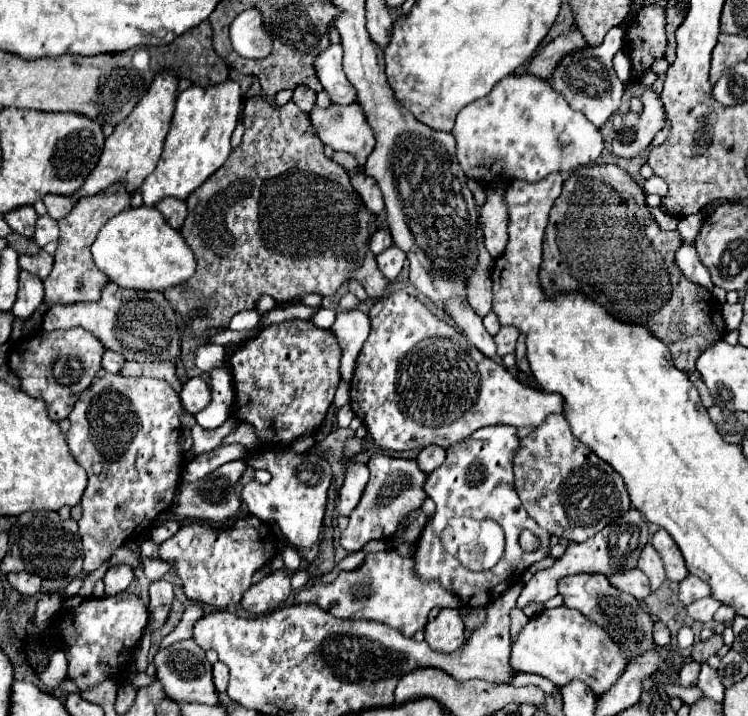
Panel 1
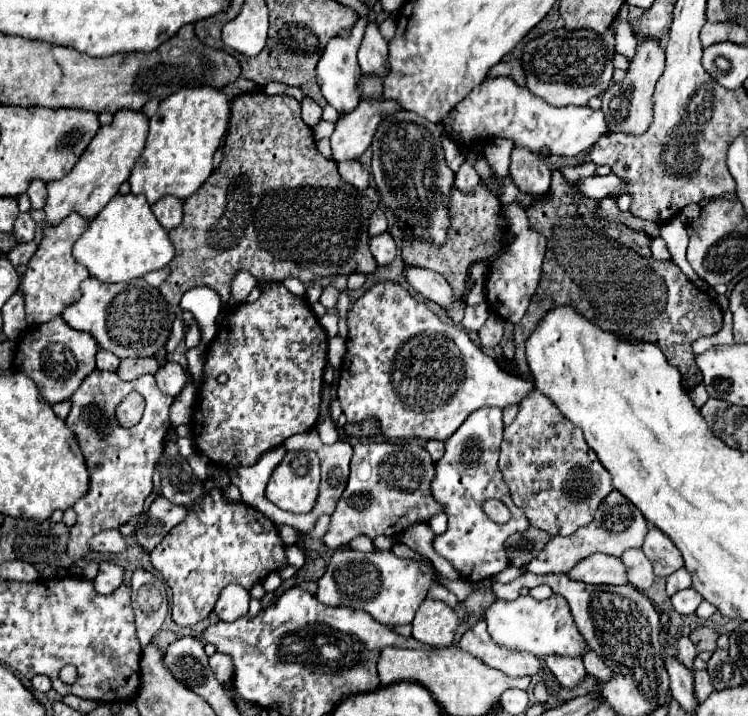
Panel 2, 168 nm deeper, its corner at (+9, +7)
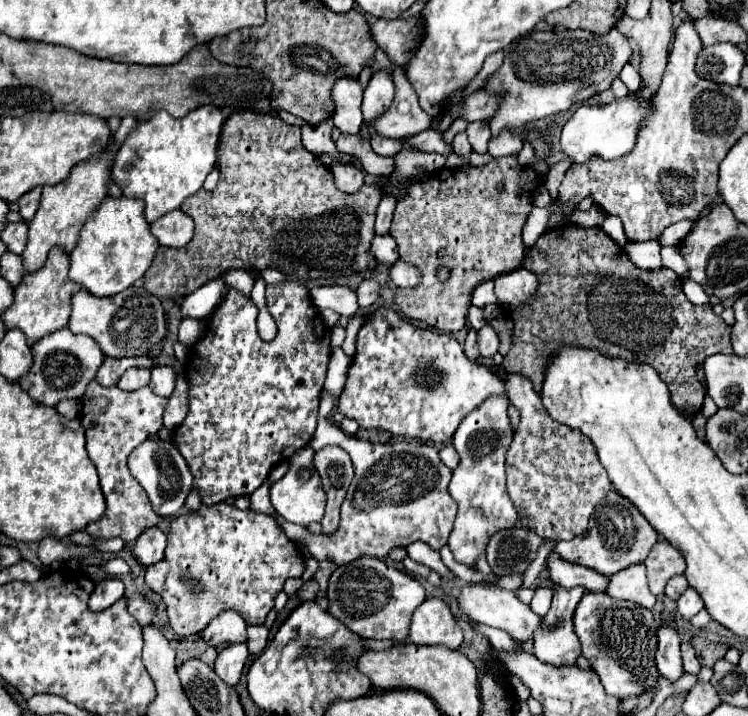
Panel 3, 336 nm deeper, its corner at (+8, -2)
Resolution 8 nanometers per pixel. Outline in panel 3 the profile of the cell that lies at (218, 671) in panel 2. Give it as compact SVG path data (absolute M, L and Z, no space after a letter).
M246 643L230 645L218 653L216 663L214 663L214 671L229 686L234 687L240 680L240 673L244 669L246 659L248 659Z

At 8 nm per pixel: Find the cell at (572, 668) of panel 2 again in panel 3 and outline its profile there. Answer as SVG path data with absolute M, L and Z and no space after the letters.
M554 587L552 589L552 607L550 611L544 615L542 621L542 631L538 631L538 635L534 635L534 655L550 665L574 665L576 657L580 655L580 641L574 633L574 625L572 625L572 617L574 611L582 599L582 595L586 593L584 587L572 587L572 589L564 589L564 587Z

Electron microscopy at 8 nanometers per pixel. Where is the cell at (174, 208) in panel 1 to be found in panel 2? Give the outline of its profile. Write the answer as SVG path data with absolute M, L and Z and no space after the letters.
M169 196L169 198L157 200L157 202L151 206L151 210L153 210L155 218L159 220L159 224L161 224L165 230L171 230L171 228L179 226L179 222L181 222L181 218L183 218L183 208L181 208L181 206L183 206L183 204L181 204L179 198Z

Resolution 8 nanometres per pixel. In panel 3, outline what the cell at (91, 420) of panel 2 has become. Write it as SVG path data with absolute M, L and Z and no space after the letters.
M92 381L86 389L86 395L82 397L82 427L86 429L86 451L90 461L96 465L96 471L100 475L100 485L106 497L106 513L100 521L90 523L86 531L92 537L120 537L126 543L132 543L138 539L138 535L154 527L162 521L160 515L154 515L152 505L140 483L130 475L126 459L132 453L132 449L138 447L138 443L146 441L150 435L158 433L162 427L162 413L166 407L166 399L158 397L150 387L142 387L138 391L126 393L118 387L102 387L96 381Z

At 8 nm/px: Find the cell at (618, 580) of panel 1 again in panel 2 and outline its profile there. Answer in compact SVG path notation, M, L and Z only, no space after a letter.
M593 554L569 570L569 578L587 584L627 584L625 564L607 554Z

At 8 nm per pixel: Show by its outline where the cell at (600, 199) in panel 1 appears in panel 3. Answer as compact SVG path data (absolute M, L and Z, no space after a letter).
M562 225L546 231L538 243L526 251L522 267L538 275L538 291L526 307L518 307L512 315L512 347L502 361L506 371L526 375L532 381L534 391L542 391L546 363L560 351L560 347L572 345L596 349L606 357L652 365L668 385L670 399L680 415L692 417L702 409L706 391L696 375L696 369L714 353L732 353L730 325L726 325L722 317L714 315L710 305L692 305L682 293L682 279L674 271L666 267L642 271L630 263L628 255L612 239L608 239L602 229L578 229L574 225Z

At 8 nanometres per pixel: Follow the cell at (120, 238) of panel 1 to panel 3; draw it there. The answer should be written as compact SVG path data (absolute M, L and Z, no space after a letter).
M106 197L84 223L78 243L70 253L70 279L96 297L112 297L140 279L160 247L144 219L144 203L136 197Z

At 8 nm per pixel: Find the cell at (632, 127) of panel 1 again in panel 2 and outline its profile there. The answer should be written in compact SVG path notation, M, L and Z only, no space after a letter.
M641 40L637 48L637 56L631 60L631 66L627 70L627 76L623 84L613 84L605 94L603 94L603 112L607 118L609 132L623 132L623 134L643 134L651 122L653 122L653 90L663 74L665 66L665 52L655 40Z

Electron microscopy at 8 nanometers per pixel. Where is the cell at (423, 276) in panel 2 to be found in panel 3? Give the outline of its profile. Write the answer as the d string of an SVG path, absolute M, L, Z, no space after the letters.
M398 259L392 267L390 267L390 279L394 281L396 287L418 287L420 283L420 271L418 267Z

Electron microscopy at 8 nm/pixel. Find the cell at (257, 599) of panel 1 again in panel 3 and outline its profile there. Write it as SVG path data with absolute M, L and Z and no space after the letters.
M224 611L216 619L212 619L210 625L202 631L202 639L214 649L220 645L228 647L228 645L244 643L246 641L246 623L242 621L242 617L236 611Z

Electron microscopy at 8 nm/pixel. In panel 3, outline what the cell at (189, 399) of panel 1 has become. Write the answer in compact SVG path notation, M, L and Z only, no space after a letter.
M154 365L152 367L152 379L150 379L150 389L160 395L160 397L170 397L176 385L176 375L174 369L168 365Z

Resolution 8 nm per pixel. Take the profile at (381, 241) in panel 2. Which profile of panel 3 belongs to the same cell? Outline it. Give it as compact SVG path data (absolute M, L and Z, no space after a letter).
M376 235L372 239L372 255L376 261L392 265L400 255L398 255L398 245L390 235Z

